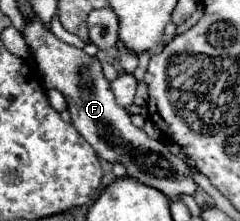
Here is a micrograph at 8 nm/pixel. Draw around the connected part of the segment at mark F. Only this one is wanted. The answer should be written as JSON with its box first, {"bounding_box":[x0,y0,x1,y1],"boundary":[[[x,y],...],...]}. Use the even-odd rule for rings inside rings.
{"bounding_box":[23,19,197,201],"boundary":[[[39,19],[25,25],[23,37],[33,51],[43,87],[55,87],[67,99],[67,111],[71,113],[71,125],[85,137],[85,141],[95,149],[95,153],[109,163],[123,163],[127,175],[143,185],[155,187],[169,199],[179,201],[179,195],[193,195],[197,185],[189,175],[189,167],[175,157],[165,143],[151,139],[143,129],[135,127],[127,111],[117,105],[111,83],[105,79],[101,63],[97,57],[87,55],[83,49],[59,41],[51,31],[43,27]]]}

